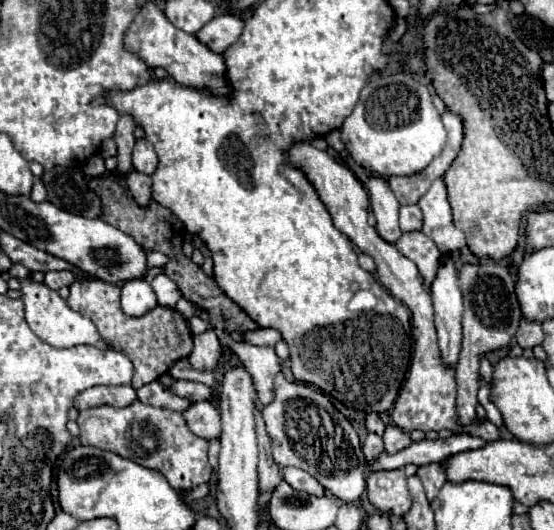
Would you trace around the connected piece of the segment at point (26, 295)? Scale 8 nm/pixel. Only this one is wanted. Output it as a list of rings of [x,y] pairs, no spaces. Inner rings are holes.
[[[31,276],[23,278],[21,280],[21,302],[25,306],[25,320],[29,324],[29,328],[39,336],[43,338],[43,342],[55,346],[55,348],[71,348],[71,346],[79,346],[79,344],[91,344],[91,346],[97,346],[97,348],[109,348],[97,328],[93,326],[93,322],[85,316],[81,316],[79,312],[71,310],[67,306],[67,302],[59,296],[57,290],[51,290],[45,282],[35,282]]]

